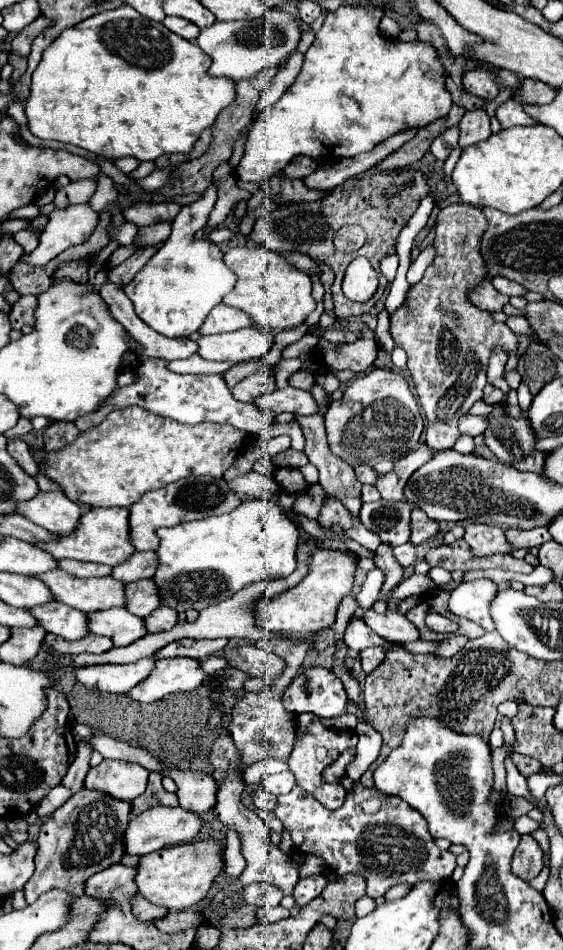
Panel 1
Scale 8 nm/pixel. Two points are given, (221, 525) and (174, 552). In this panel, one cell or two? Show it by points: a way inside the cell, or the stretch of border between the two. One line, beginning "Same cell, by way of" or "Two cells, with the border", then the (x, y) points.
Same cell, by way of (200, 552)

